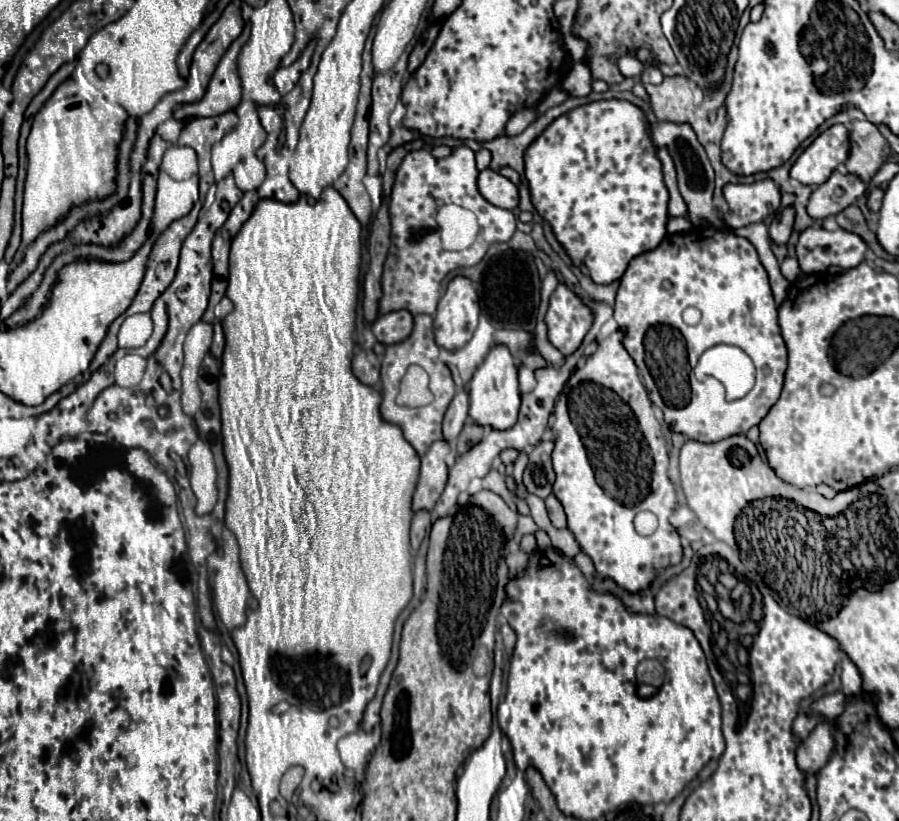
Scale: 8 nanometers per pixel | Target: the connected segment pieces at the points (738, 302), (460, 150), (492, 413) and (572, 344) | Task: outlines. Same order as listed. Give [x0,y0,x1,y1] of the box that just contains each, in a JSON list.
[[615,227,787,443],[379,145,515,315],[469,345,521,429],[545,283,593,355]]

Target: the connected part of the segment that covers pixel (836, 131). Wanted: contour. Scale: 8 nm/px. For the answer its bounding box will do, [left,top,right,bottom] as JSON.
[789,125,849,187]

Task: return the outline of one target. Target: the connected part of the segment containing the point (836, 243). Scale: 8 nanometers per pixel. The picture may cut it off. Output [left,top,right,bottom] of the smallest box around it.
[797,227,865,273]

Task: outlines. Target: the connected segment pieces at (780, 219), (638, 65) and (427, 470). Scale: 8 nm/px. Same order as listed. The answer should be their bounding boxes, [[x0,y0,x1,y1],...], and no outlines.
[[769,207,795,245],[619,57,643,77],[413,439,451,511]]

